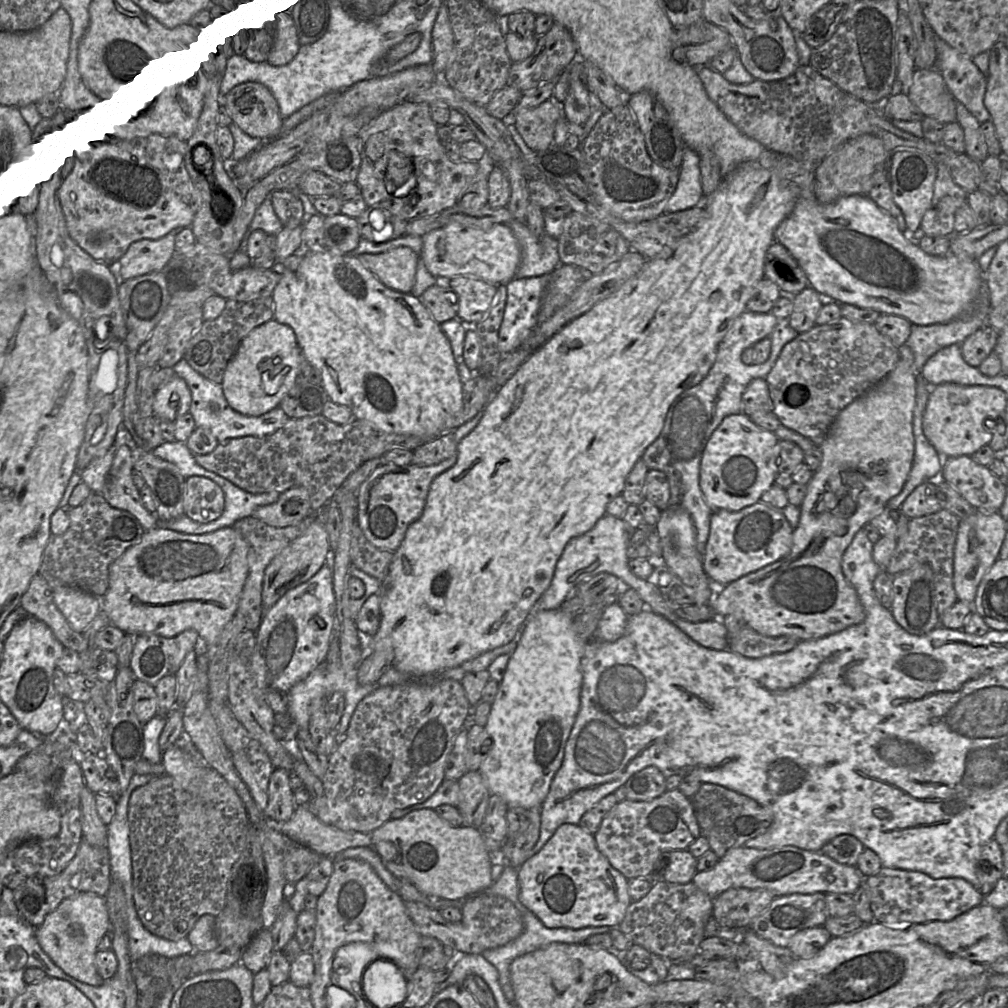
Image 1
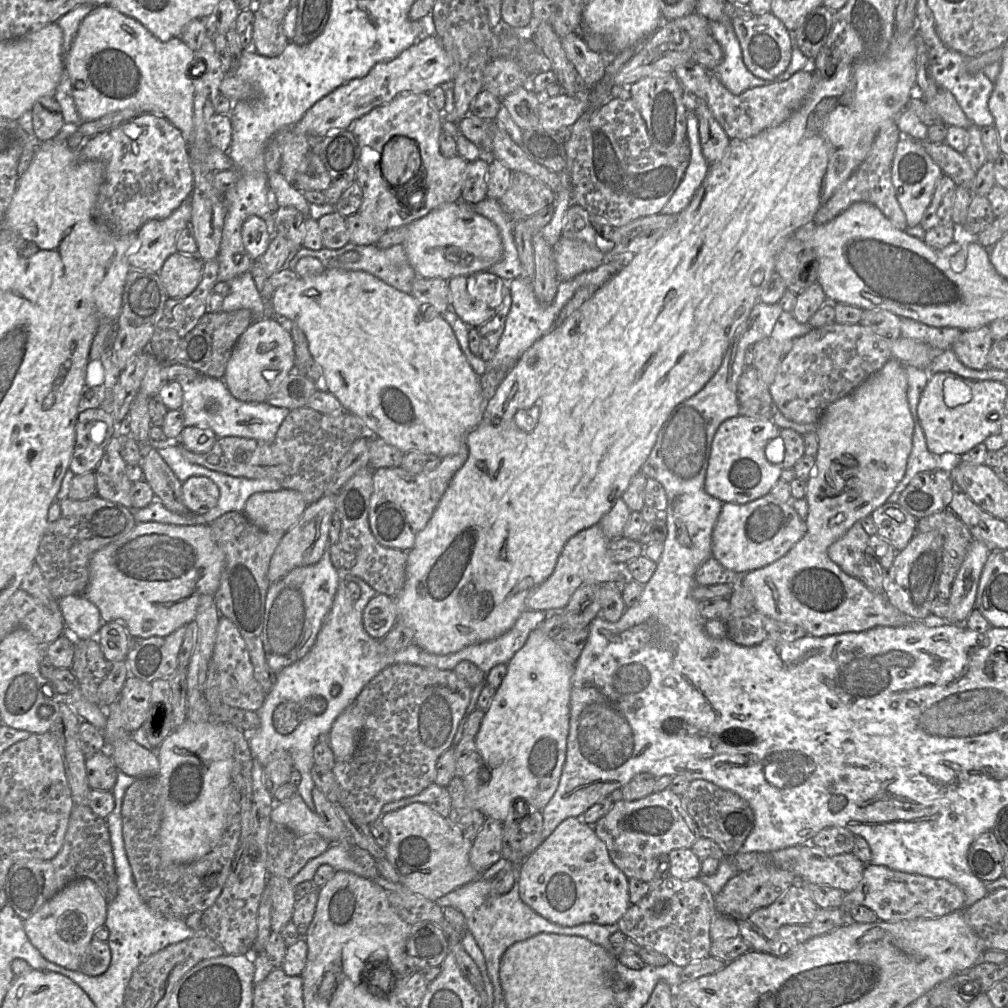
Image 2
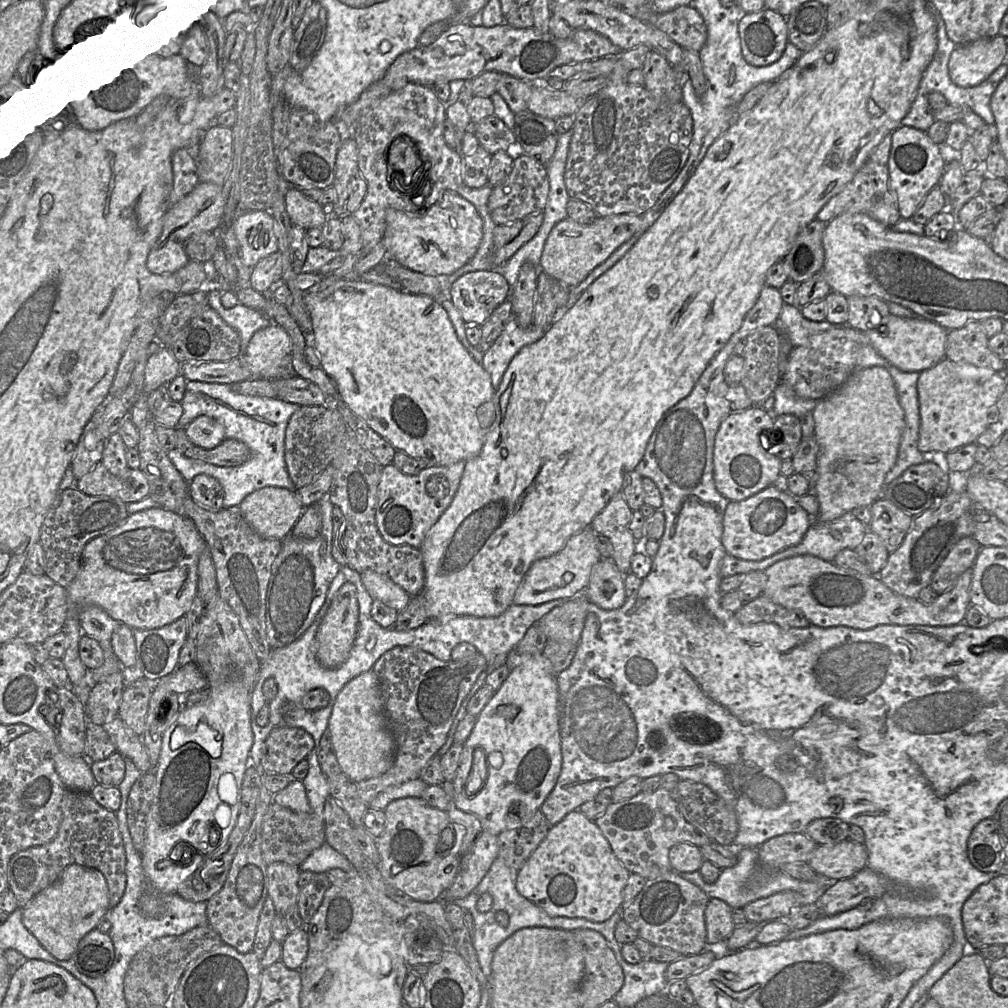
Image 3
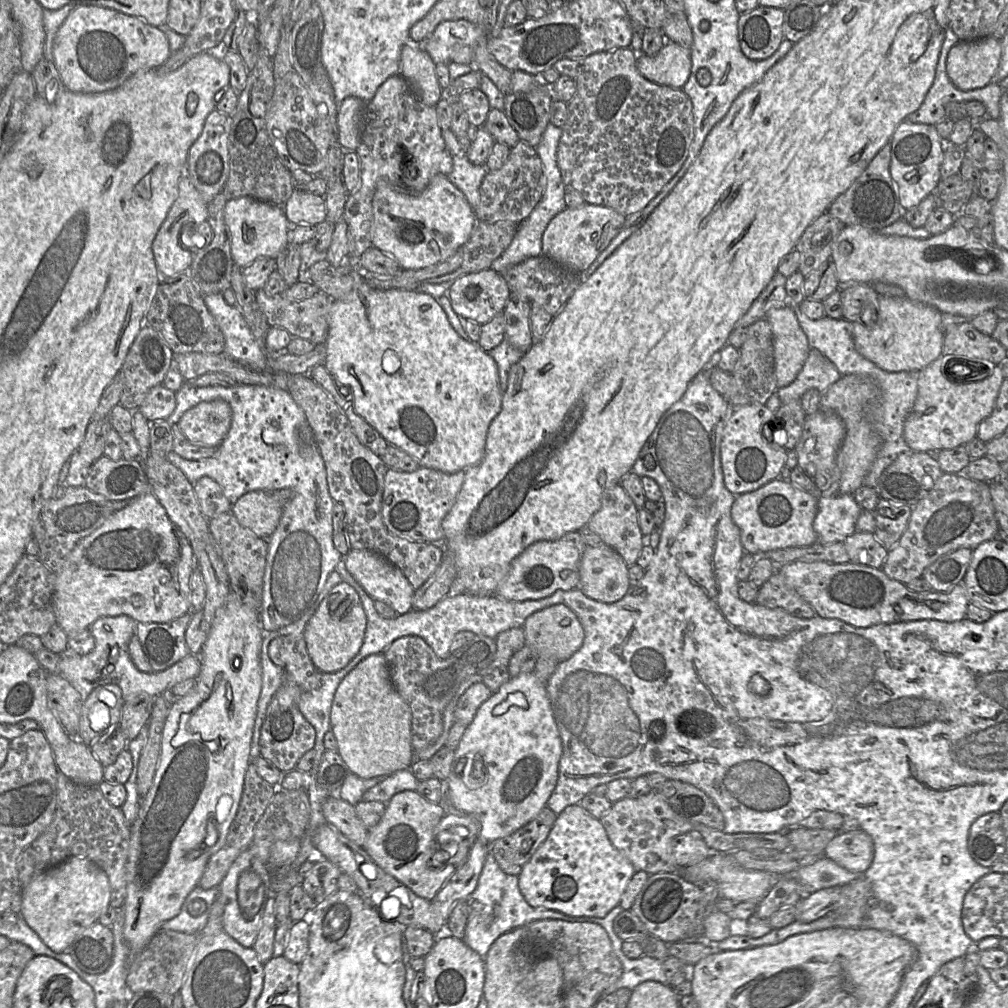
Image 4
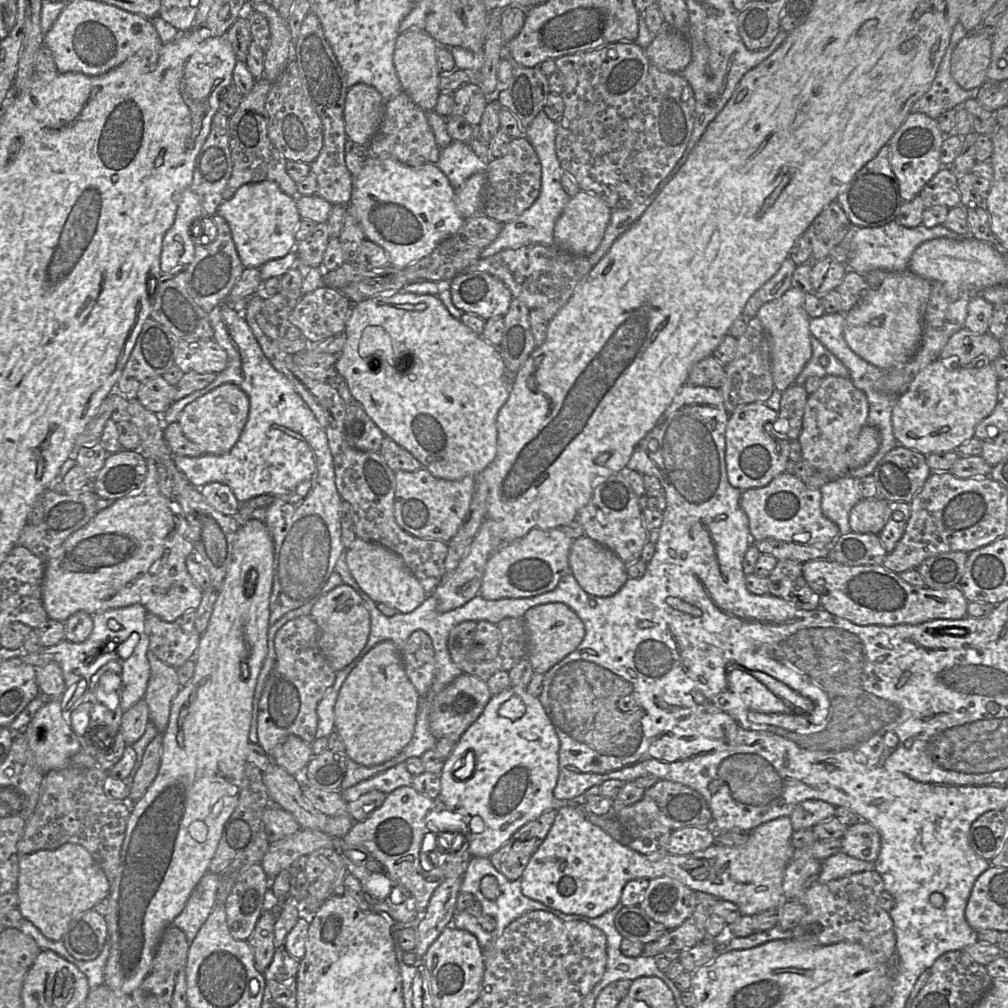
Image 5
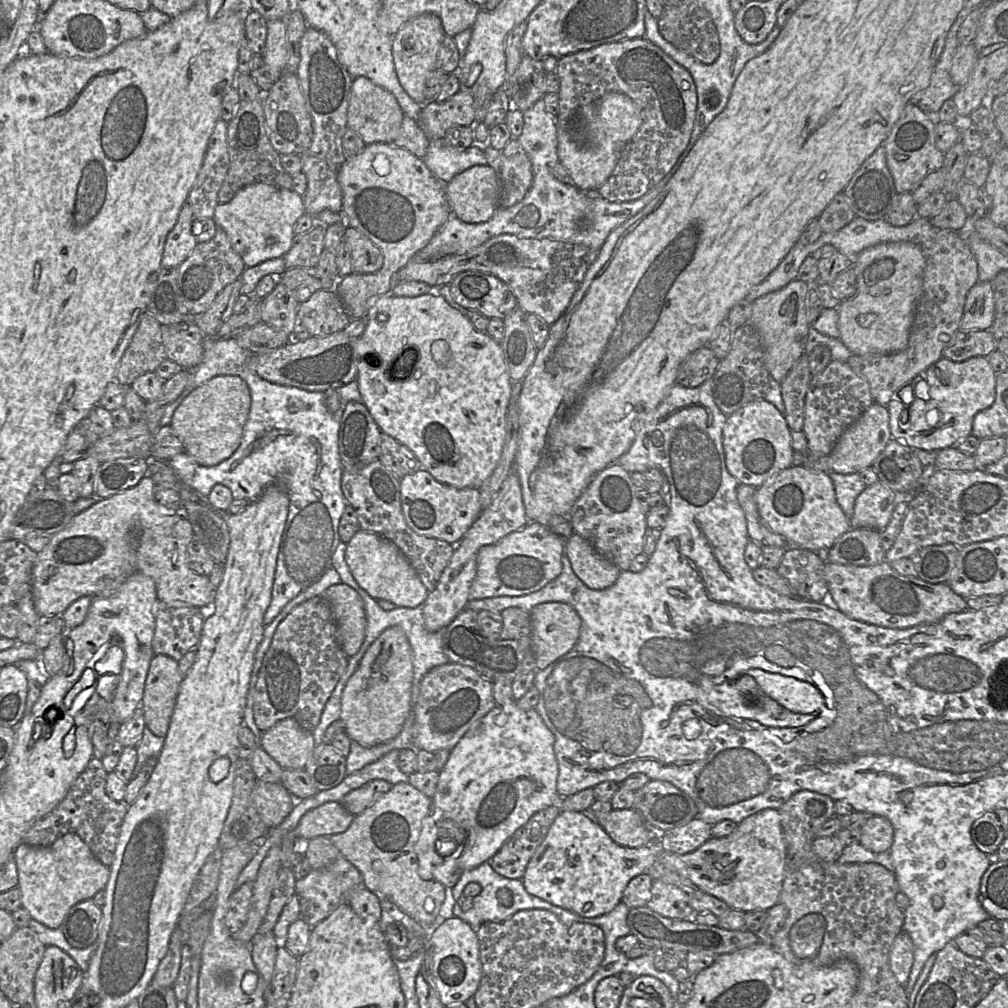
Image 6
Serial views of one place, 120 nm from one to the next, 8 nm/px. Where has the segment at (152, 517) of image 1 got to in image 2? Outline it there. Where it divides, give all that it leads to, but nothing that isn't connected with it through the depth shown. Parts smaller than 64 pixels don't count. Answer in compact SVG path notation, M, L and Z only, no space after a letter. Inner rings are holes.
M114 436L95 470L97 496L134 510L130 494L133 483L126 474L126 466L121 456L120 437Z

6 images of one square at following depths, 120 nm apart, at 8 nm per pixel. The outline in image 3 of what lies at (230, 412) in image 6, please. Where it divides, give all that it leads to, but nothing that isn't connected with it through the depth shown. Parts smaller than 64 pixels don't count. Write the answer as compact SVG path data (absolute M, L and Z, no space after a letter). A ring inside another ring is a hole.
M206 415L196 417L184 430L191 443L207 450L215 448L226 439L223 425Z

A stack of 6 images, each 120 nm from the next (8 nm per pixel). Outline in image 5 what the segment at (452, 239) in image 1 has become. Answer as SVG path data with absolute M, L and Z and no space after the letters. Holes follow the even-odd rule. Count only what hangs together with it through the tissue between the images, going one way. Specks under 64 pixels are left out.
M368 156L363 168L353 177L353 189L349 211L360 224L366 239L381 246L390 265L404 269L430 255L445 239L455 234L465 219L455 204L456 190L436 164L409 166L389 157Z

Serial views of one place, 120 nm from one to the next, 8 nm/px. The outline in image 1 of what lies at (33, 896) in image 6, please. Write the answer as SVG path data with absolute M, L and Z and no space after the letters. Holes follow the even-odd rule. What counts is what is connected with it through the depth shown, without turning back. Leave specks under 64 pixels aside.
M81 892L64 899L59 906L48 914L43 923L35 928L35 937L42 950L67 975L92 986L100 986L104 979L99 975L95 965L97 944L110 929L110 921L104 897L93 892Z

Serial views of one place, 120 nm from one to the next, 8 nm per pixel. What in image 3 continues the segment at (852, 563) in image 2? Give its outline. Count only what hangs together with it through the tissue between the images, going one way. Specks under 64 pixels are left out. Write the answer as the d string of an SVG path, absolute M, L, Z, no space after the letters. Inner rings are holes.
M847 512L830 522L814 520L801 542L761 561L774 558L774 562L777 562L793 556L811 554L833 562L842 549L855 549L862 542L868 529L869 527L863 525L853 512Z

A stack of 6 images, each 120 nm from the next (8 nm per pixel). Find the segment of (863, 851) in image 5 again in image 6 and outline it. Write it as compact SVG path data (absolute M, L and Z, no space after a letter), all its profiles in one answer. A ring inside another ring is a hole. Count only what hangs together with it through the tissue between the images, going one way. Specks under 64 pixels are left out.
M869 816L860 829L859 843L874 853L888 851L893 843L894 829L891 822L882 816Z

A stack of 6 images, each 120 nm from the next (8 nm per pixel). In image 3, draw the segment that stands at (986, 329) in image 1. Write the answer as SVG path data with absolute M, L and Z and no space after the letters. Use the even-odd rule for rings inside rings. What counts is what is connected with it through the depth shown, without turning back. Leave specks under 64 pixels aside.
M969 322L959 329L949 330L945 357L953 362L990 368L1000 373L1006 370L1006 362L989 348L989 338L981 322Z

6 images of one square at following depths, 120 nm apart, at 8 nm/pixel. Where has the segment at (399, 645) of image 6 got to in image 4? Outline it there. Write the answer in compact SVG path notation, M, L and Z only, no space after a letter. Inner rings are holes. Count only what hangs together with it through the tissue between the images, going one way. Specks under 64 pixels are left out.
M384 653L367 656L360 661L340 682L332 702L330 731L337 740L337 753L349 772L363 779L387 777L396 771L410 769L414 762L411 746L411 709L395 689Z

